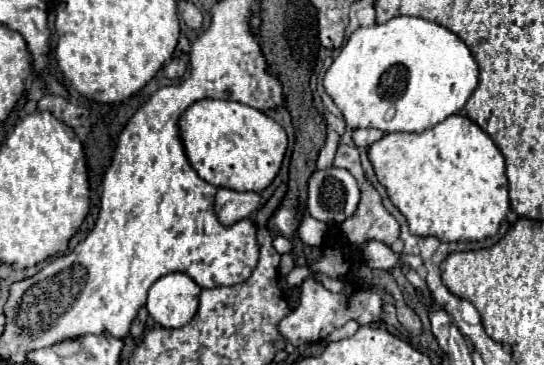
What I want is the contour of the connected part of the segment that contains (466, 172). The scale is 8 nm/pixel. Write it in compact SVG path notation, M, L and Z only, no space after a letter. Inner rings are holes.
M454 114L420 134L386 134L368 148L368 158L390 202L408 220L410 234L436 236L440 242L476 242L494 236L510 210L504 156L496 144L464 114Z

